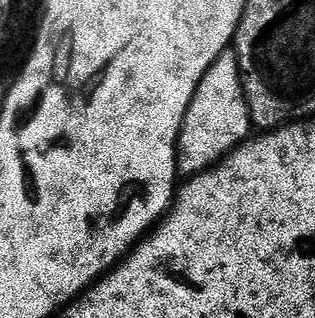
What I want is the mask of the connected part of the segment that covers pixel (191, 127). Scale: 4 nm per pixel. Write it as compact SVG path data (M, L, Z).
M230 49L218 57L211 69L207 69L203 81L199 81L199 89L195 89L195 97L187 109L177 142L180 174L185 177L201 176L217 167L250 138L249 131L251 120L241 84L239 61L236 50Z

